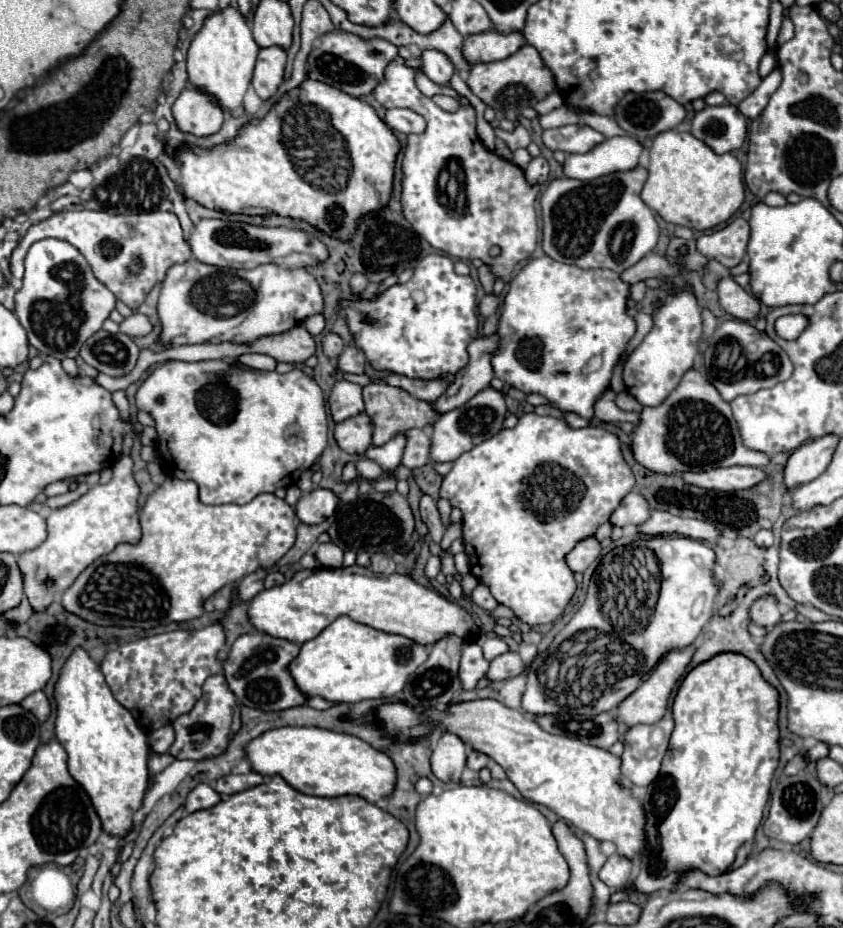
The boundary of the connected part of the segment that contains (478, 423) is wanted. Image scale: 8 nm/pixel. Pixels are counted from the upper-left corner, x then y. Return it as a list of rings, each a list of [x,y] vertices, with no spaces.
[[[492,387],[482,389],[480,393],[476,393],[468,403],[464,403],[458,409],[452,409],[448,413],[442,413],[436,421],[436,425],[432,427],[432,451],[430,457],[436,463],[444,463],[444,461],[456,461],[462,453],[470,451],[472,447],[476,447],[478,443],[494,437],[498,431],[502,431],[502,423],[506,417],[506,403],[504,403],[504,395]]]

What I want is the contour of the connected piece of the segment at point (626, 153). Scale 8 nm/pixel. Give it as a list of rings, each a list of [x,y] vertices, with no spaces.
[[[610,137],[584,155],[568,155],[564,175],[570,179],[596,179],[616,171],[630,171],[638,165],[644,147],[634,137]]]

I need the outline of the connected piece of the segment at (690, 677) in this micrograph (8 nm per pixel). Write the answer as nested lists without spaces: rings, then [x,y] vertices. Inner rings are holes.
[[[720,653],[692,669],[680,685],[672,713],[676,727],[662,761],[660,777],[646,787],[642,801],[646,813],[646,843],[640,855],[640,871],[628,887],[614,893],[620,895],[620,901],[628,899],[628,891],[654,895],[664,889],[678,889],[682,875],[696,869],[714,877],[742,865],[752,853],[754,835],[762,823],[764,807],[770,797],[770,783],[780,755],[776,725],[778,693],[764,681],[760,669],[750,659],[736,653]]]

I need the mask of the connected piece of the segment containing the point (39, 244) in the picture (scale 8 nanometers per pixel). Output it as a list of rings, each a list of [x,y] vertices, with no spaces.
[[[36,241],[24,261],[22,287],[14,297],[14,313],[28,333],[30,345],[56,359],[76,357],[84,341],[108,319],[116,297],[94,277],[84,255],[68,241]]]

